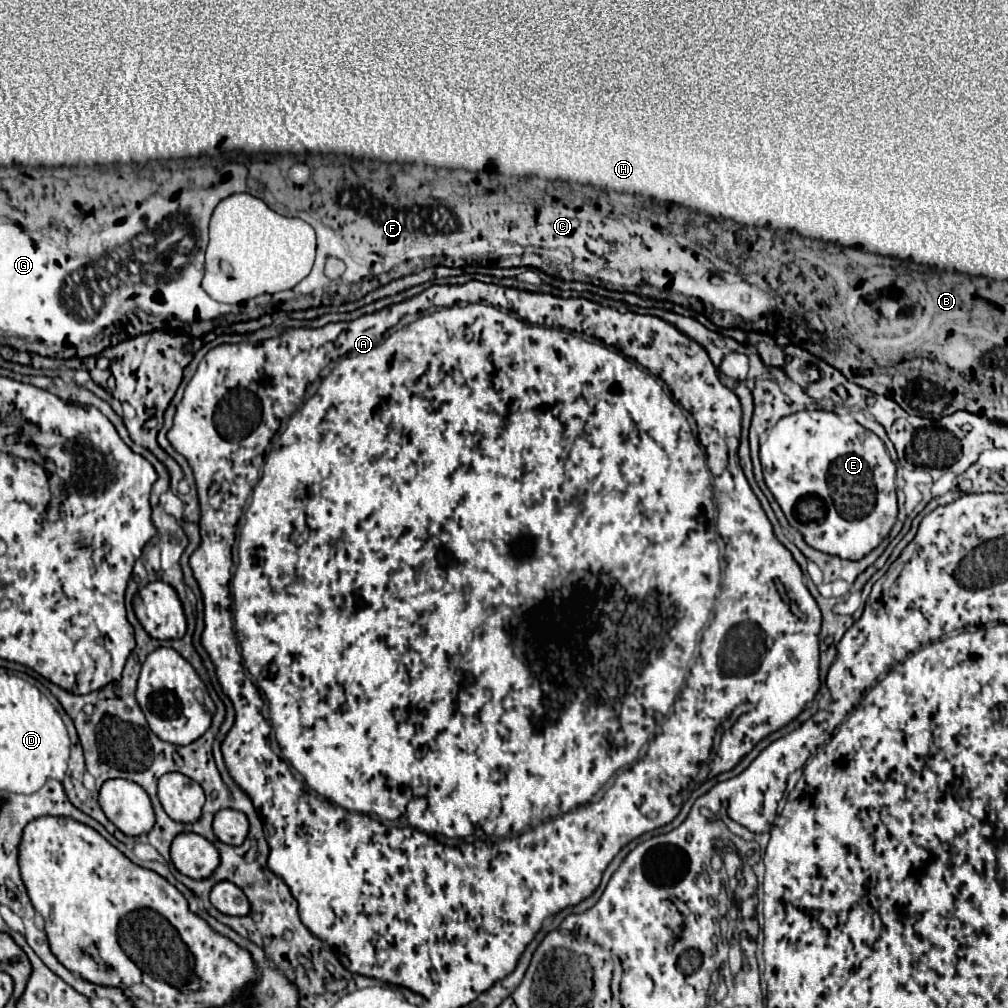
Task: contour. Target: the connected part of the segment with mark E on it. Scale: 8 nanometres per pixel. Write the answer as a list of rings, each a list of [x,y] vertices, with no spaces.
[[[802,410],[790,414],[768,430],[766,440],[760,444],[760,462],[764,482],[780,504],[786,520],[820,552],[860,560],[888,536],[896,522],[896,466],[890,460],[884,442],[856,420],[846,422],[838,414],[826,410]]]

